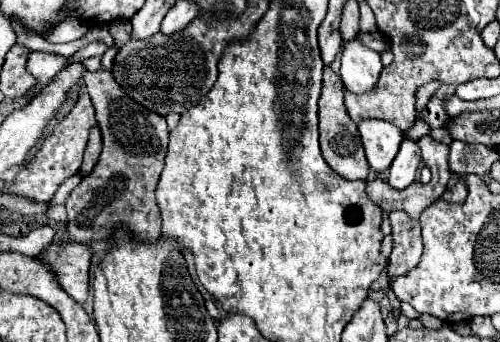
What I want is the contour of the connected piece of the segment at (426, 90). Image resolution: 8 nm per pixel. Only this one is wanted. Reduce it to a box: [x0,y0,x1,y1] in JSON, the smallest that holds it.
[415,83,439,113]

